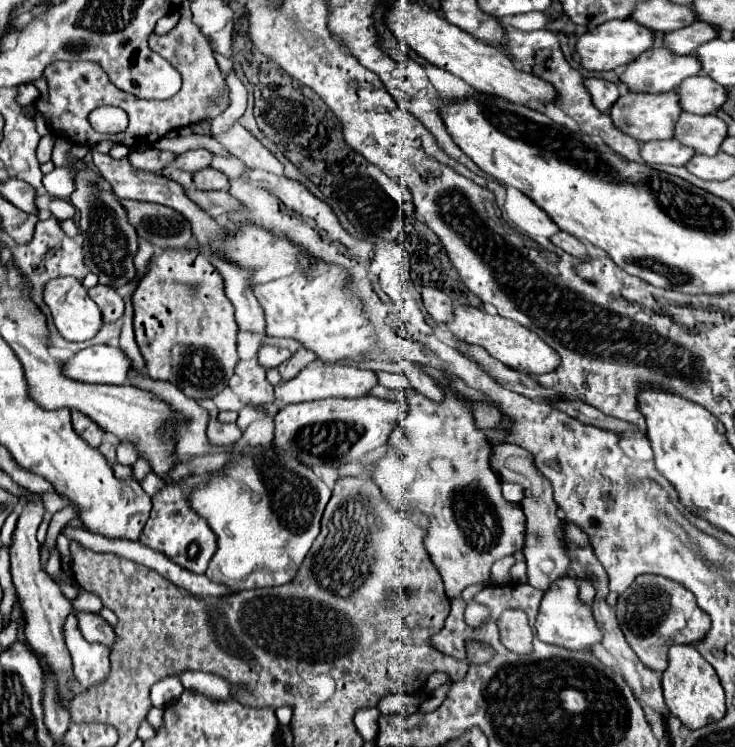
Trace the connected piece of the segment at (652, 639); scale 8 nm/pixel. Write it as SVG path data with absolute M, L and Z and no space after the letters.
M656 575L638 577L618 597L616 617L632 651L648 669L658 673L662 673L668 667L668 649L674 643L690 645L694 641L704 639L710 629L710 619L696 605L694 595L688 589L684 589L680 583Z

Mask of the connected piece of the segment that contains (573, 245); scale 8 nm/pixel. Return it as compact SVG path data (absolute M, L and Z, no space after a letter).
M558 231L556 235L552 235L550 241L552 241L556 247L560 247L562 251L566 251L566 253L570 253L570 255L574 255L574 257L586 257L584 243L578 241L576 237L564 233L564 231Z

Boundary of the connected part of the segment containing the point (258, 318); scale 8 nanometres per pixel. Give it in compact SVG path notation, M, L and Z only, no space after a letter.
M210 255L210 263L220 271L226 285L226 297L232 301L236 309L236 323L242 331L250 331L256 335L266 333L264 313L256 297L252 295L252 285L248 283L250 273L240 269L238 265L226 261L224 257Z

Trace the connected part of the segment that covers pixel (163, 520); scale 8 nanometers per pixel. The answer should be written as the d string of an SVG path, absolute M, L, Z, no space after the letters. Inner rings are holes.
M186 477L184 485L166 485L162 487L154 497L152 497L152 511L150 511L150 519L144 527L144 533L140 537L140 543L164 553L166 557L170 557L174 563L178 563L180 567L194 571L194 573L204 573L212 555L216 553L216 535L214 531L208 527L208 523L204 519L200 519L186 503L184 495L188 491L188 487L196 487L198 483L202 483L204 477Z

